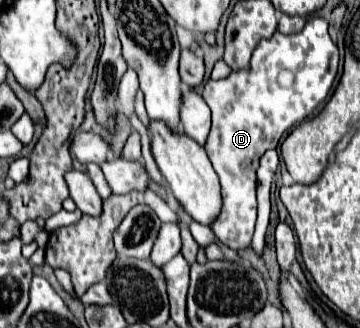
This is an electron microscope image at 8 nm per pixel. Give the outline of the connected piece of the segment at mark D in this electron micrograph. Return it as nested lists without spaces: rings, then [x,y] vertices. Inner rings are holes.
[[[322,17],[308,19],[304,29],[296,35],[282,35],[276,31],[272,39],[260,41],[260,45],[254,49],[252,59],[250,59],[250,69],[234,71],[226,79],[214,81],[210,79],[204,85],[204,101],[208,103],[212,111],[212,129],[206,141],[206,153],[210,157],[210,163],[214,165],[214,171],[220,177],[222,185],[222,199],[224,199],[224,209],[220,213],[220,219],[216,219],[216,225],[212,225],[212,231],[218,235],[218,239],[236,251],[248,249],[256,225],[256,169],[258,161],[268,149],[276,149],[280,143],[282,135],[292,129],[294,125],[302,123],[312,111],[328,97],[330,87],[334,83],[338,71],[338,47],[332,43],[328,35],[328,23]],[[290,71],[294,75],[292,83],[286,83],[286,79],[280,79],[282,73]]]

